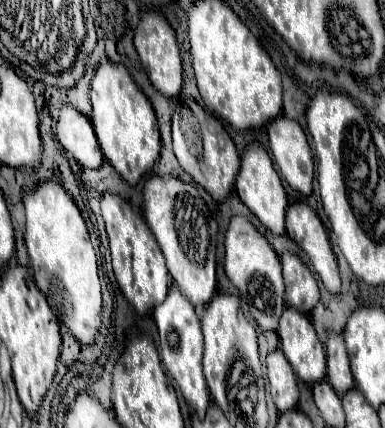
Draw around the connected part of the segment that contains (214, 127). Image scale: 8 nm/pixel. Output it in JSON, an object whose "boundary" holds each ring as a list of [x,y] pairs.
{"boundary":[[[183,99],[179,107],[173,111],[171,133],[173,151],[179,165],[195,179],[195,183],[199,183],[213,197],[213,201],[225,201],[239,173],[239,155],[223,125],[203,107],[199,107],[193,99]]]}

